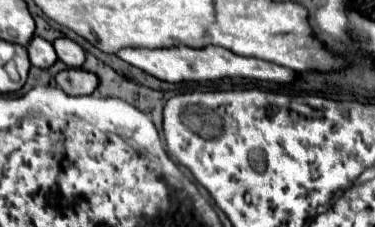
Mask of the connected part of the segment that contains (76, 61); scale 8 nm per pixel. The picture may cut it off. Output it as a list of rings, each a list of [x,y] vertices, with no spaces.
[[[59,38],[59,40],[53,42],[53,46],[55,46],[55,52],[57,52],[59,60],[65,62],[67,66],[71,66],[71,68],[81,68],[81,66],[83,66],[83,62],[85,62],[85,52],[83,52],[83,48],[81,48],[79,44],[75,44],[73,40],[69,40],[69,38]]]

